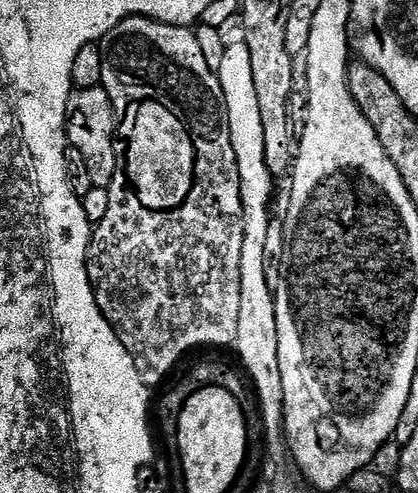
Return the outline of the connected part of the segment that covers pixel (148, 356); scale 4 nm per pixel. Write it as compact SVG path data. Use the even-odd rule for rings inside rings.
M129 16L127 20L121 20L113 30L110 31L108 39L104 44L102 53L102 82L101 87L105 88L108 98L114 103L115 113L120 117L116 124L116 136L119 141L126 143L126 149L120 152L120 170L114 175L113 182L110 183L110 201L108 202L108 214L104 214L104 218L93 229L90 238L90 252L86 256L86 269L88 270L88 278L90 285L94 291L96 302L100 306L100 310L104 314L104 318L112 326L114 333L120 338L120 342L128 350L128 354L132 354L132 358L136 362L136 370L140 374L140 378L144 379L149 386L156 386L162 380L162 376L166 376L178 364L184 352L190 352L193 348L226 348L235 343L238 338L238 327L240 326L240 254L244 250L244 210L242 209L242 195L240 194L240 170L236 162L236 150L232 150L232 138L230 137L230 123L226 117L226 99L224 98L224 90L222 83L218 81L217 71L212 67L212 60L206 57L206 52L202 49L202 44L193 36L189 27L181 24L165 24L159 20L152 20L149 16Z

